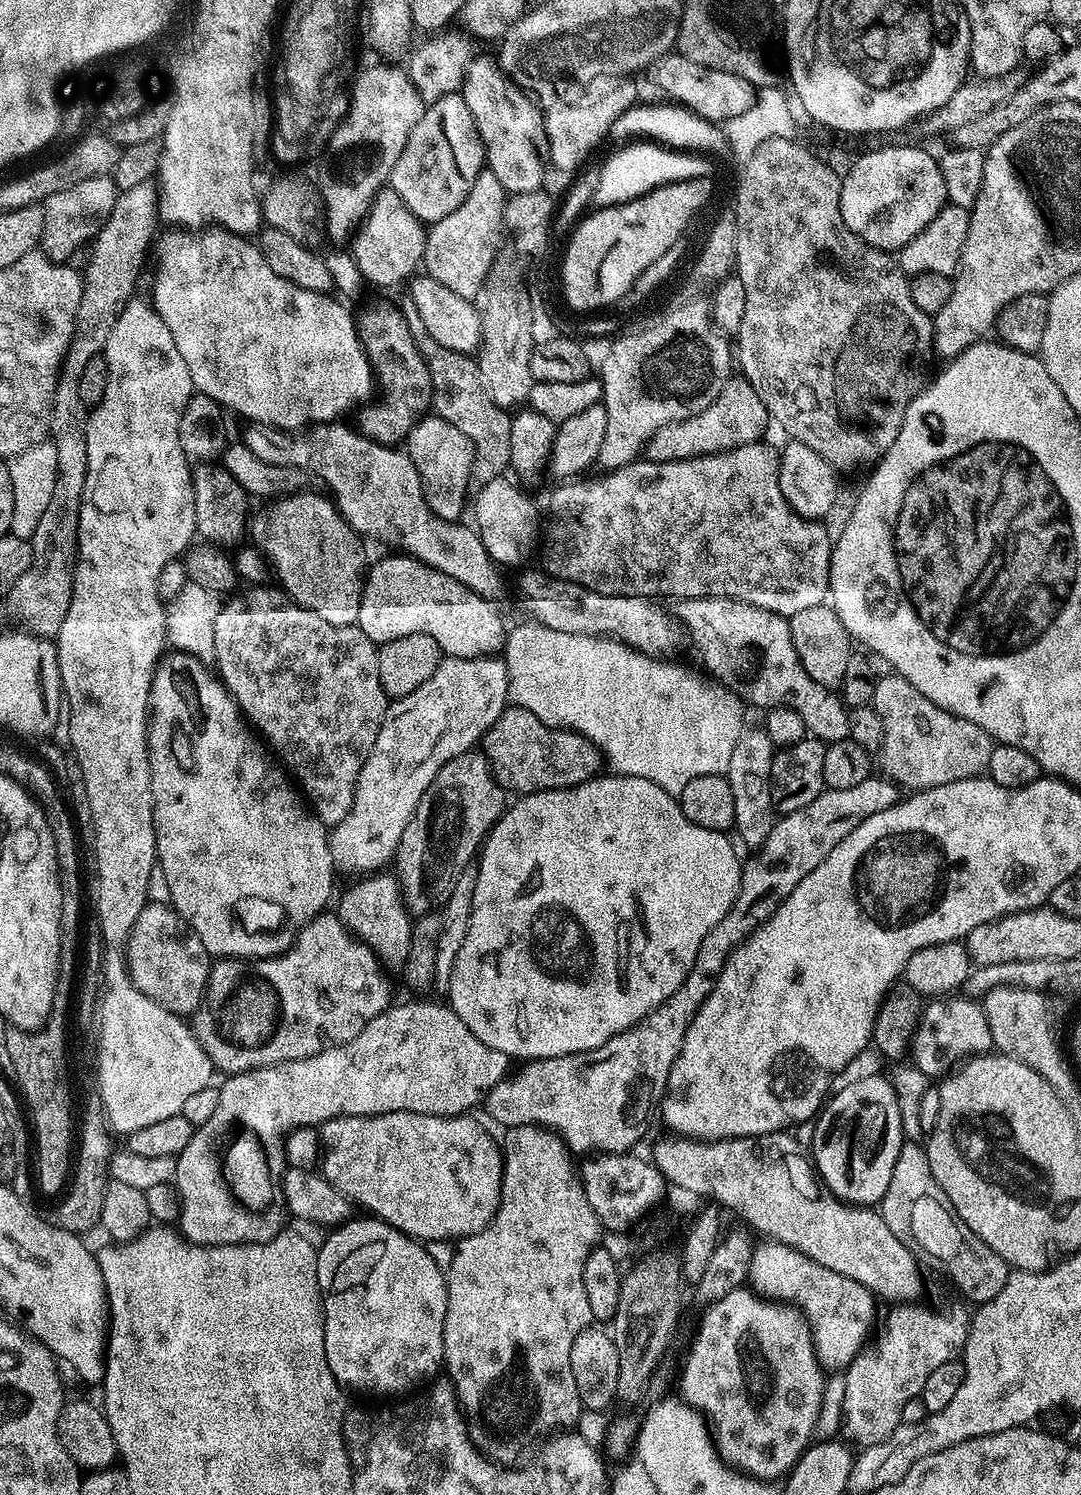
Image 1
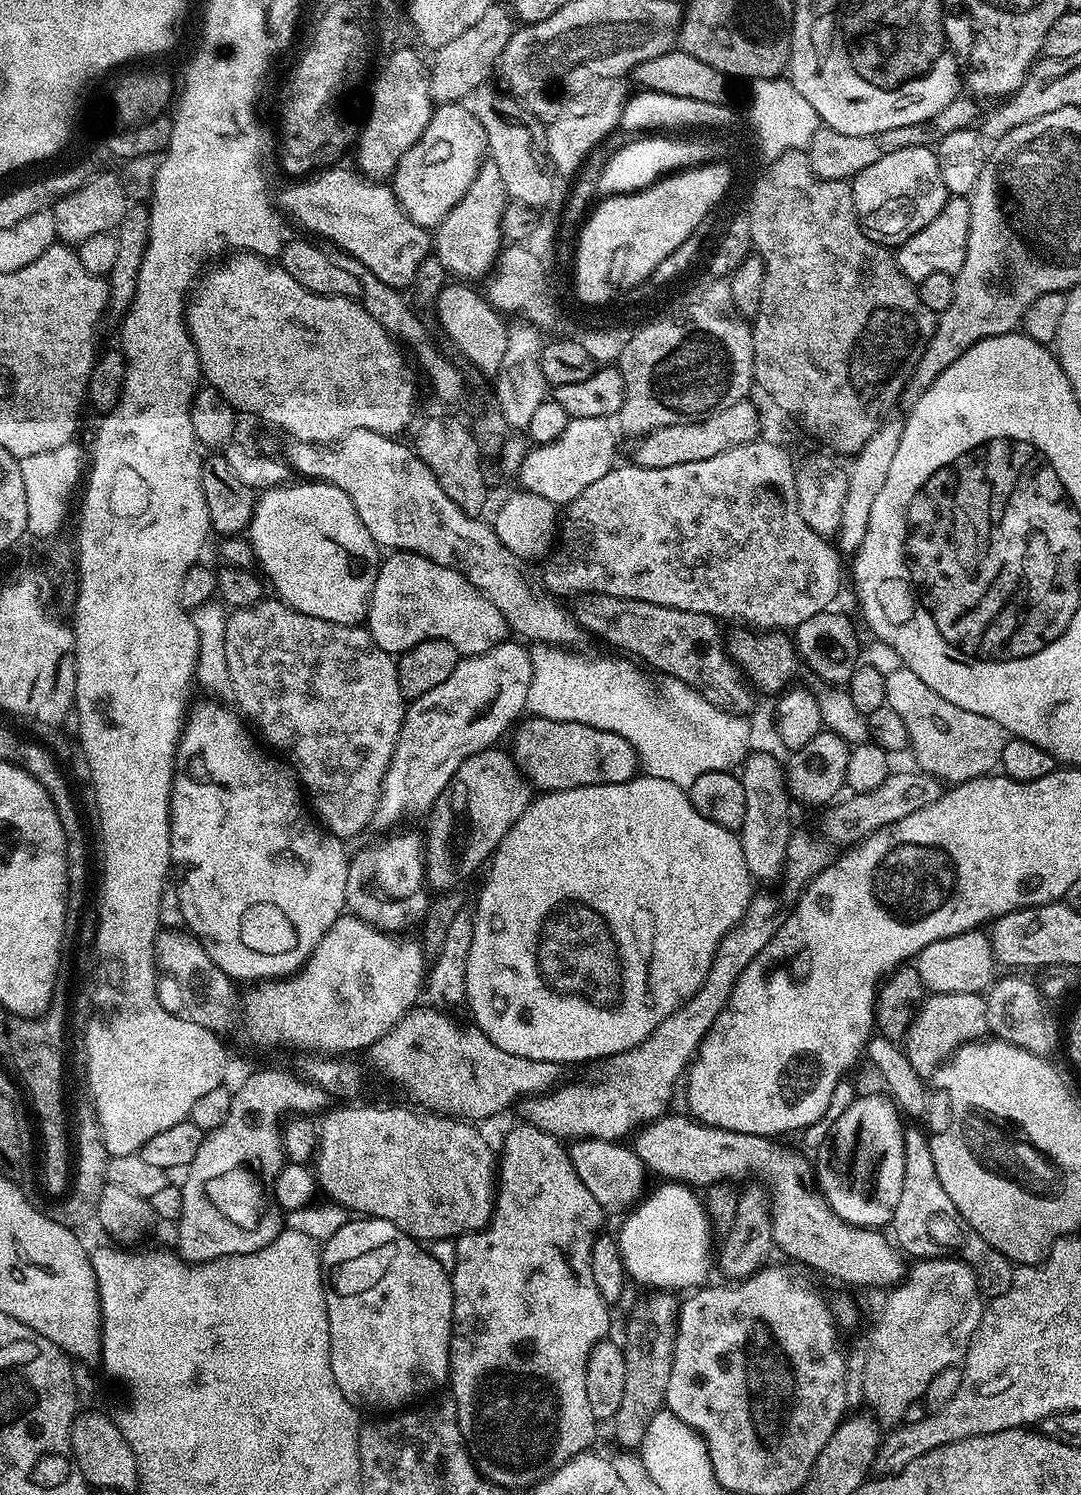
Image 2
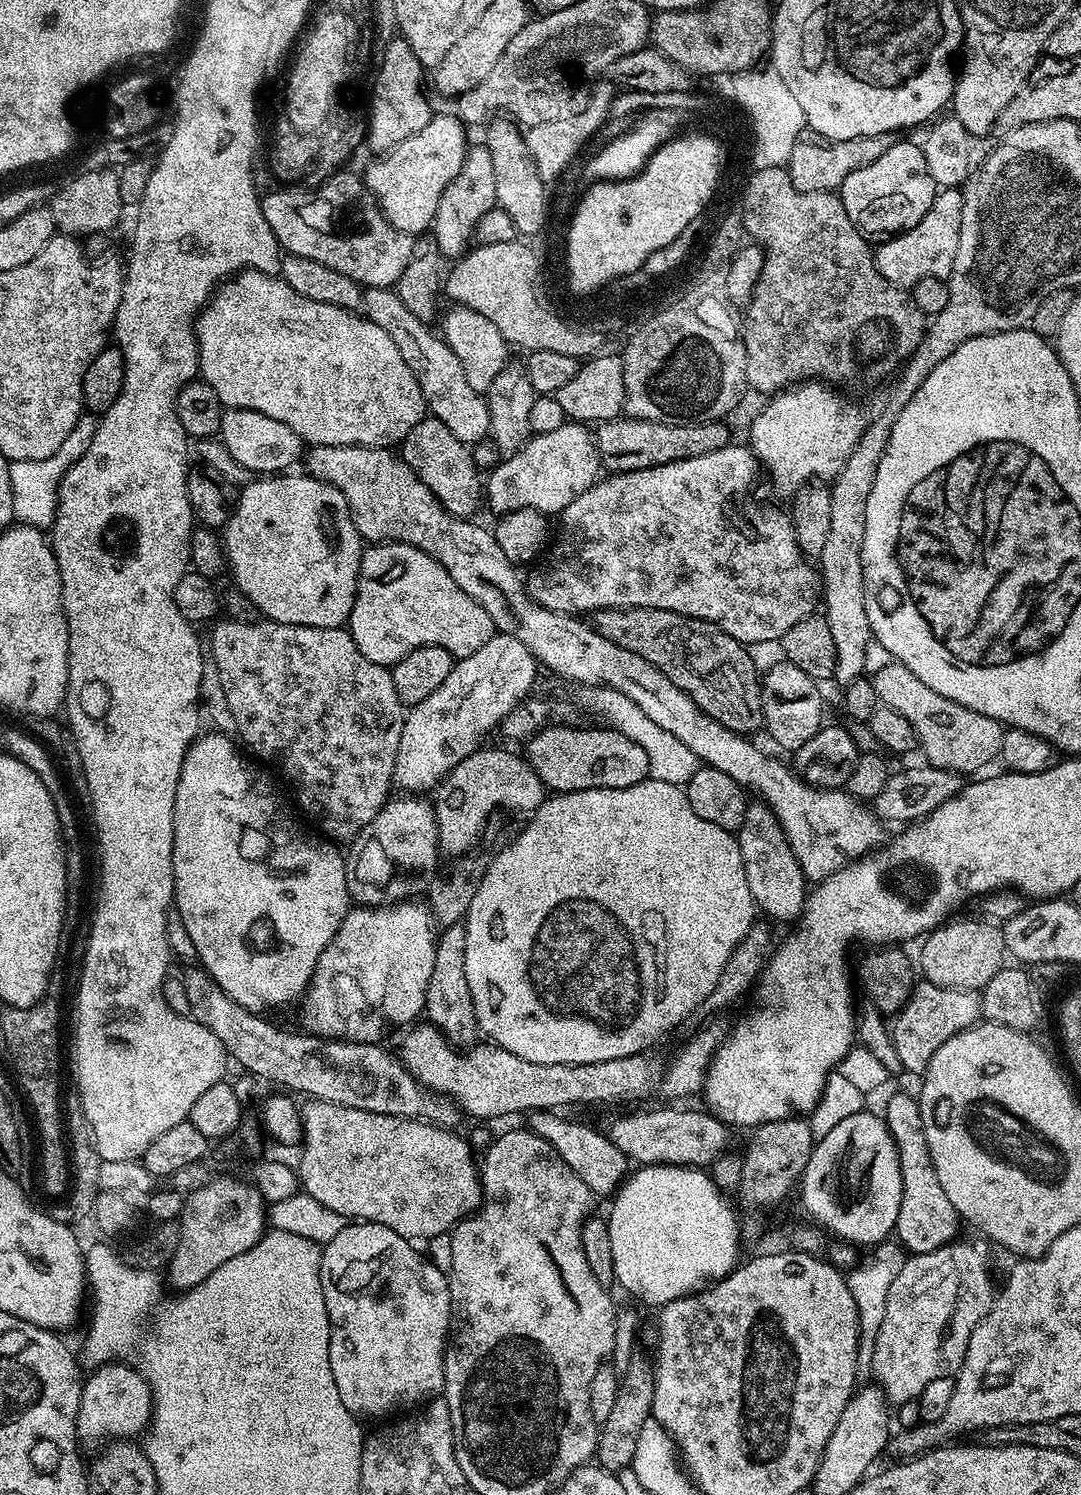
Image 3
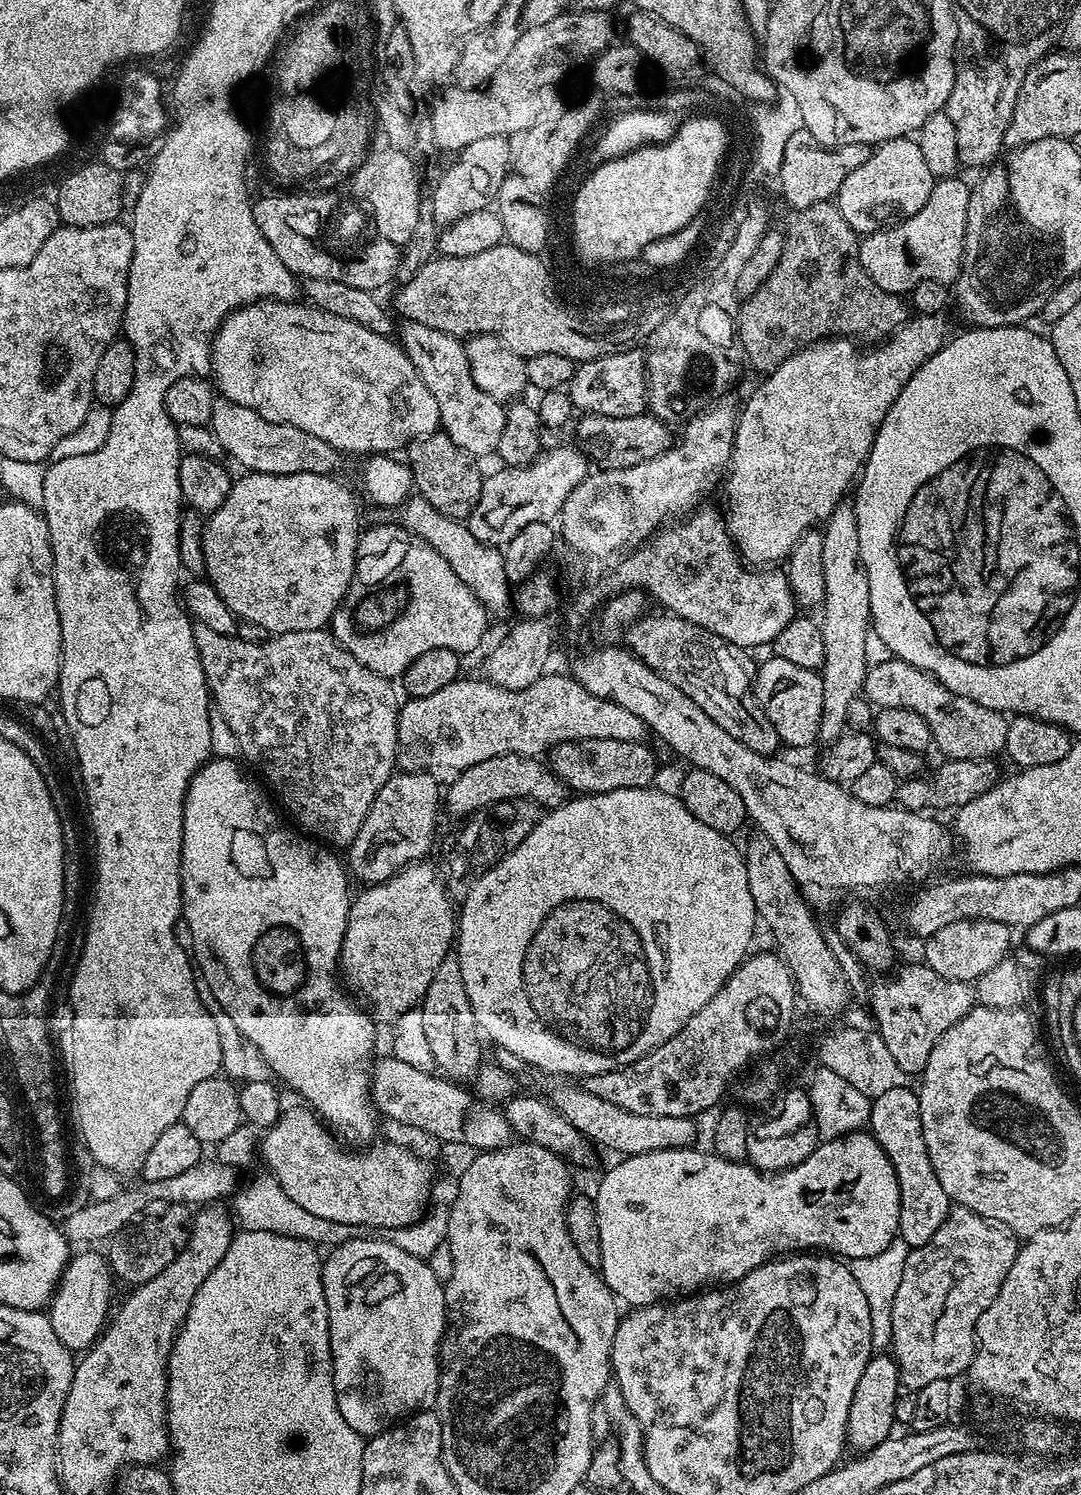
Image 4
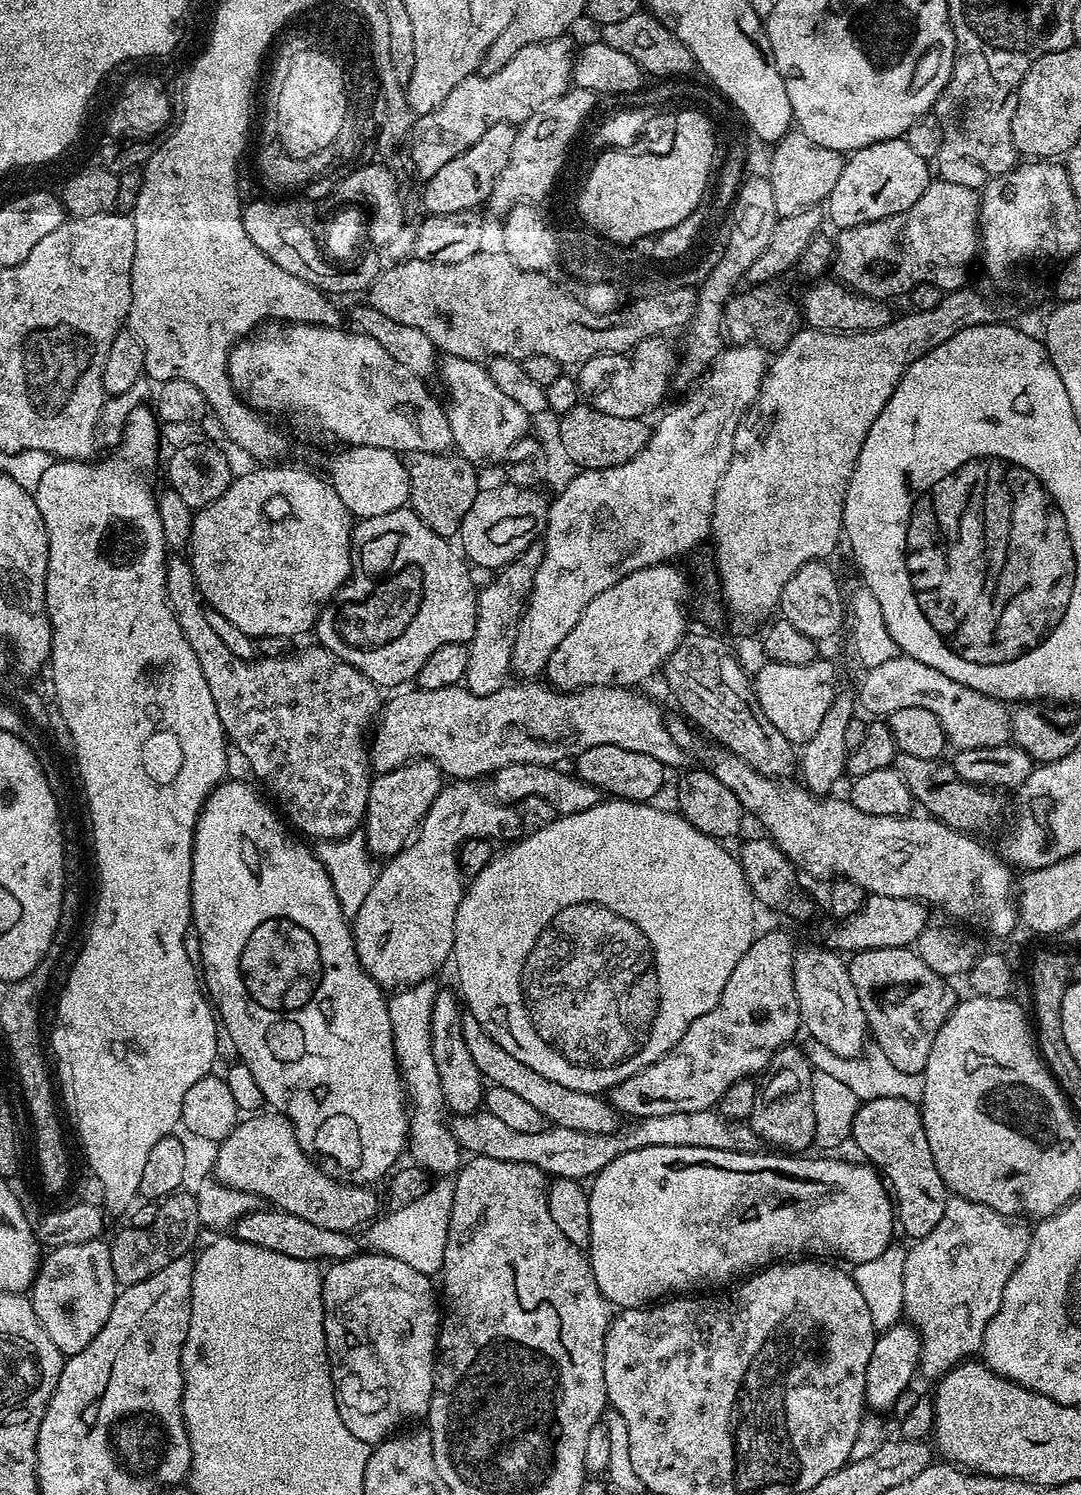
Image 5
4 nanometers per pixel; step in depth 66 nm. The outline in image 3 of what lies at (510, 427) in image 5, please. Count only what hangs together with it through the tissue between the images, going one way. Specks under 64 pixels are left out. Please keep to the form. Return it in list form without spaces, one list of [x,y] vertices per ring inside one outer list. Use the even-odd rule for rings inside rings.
[[[364,288],[363,293],[363,313],[374,322],[374,326],[382,326],[382,330],[390,334],[394,346],[398,346],[398,354],[402,354],[414,378],[418,378],[427,411],[435,419],[441,420],[446,430],[450,430],[450,434],[454,434],[454,438],[458,438],[463,444],[476,446],[483,436],[485,439],[492,427],[487,399],[476,392],[470,382],[466,382],[462,362],[458,362],[454,350],[450,350],[443,335],[436,333],[435,336],[429,325],[410,314],[399,294],[392,288]]]

